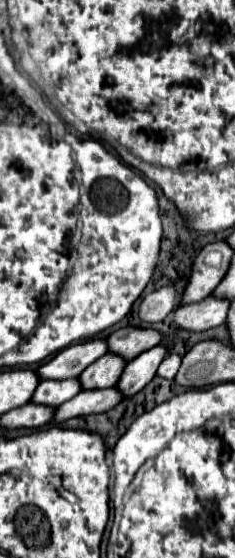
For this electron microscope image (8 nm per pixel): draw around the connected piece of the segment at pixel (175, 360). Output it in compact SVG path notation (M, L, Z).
M171 353L171 355L167 355L167 357L163 359L163 363L161 363L161 367L159 367L159 371L157 371L157 373L159 373L159 377L173 379L173 377L177 375L179 367L181 367L181 355Z

